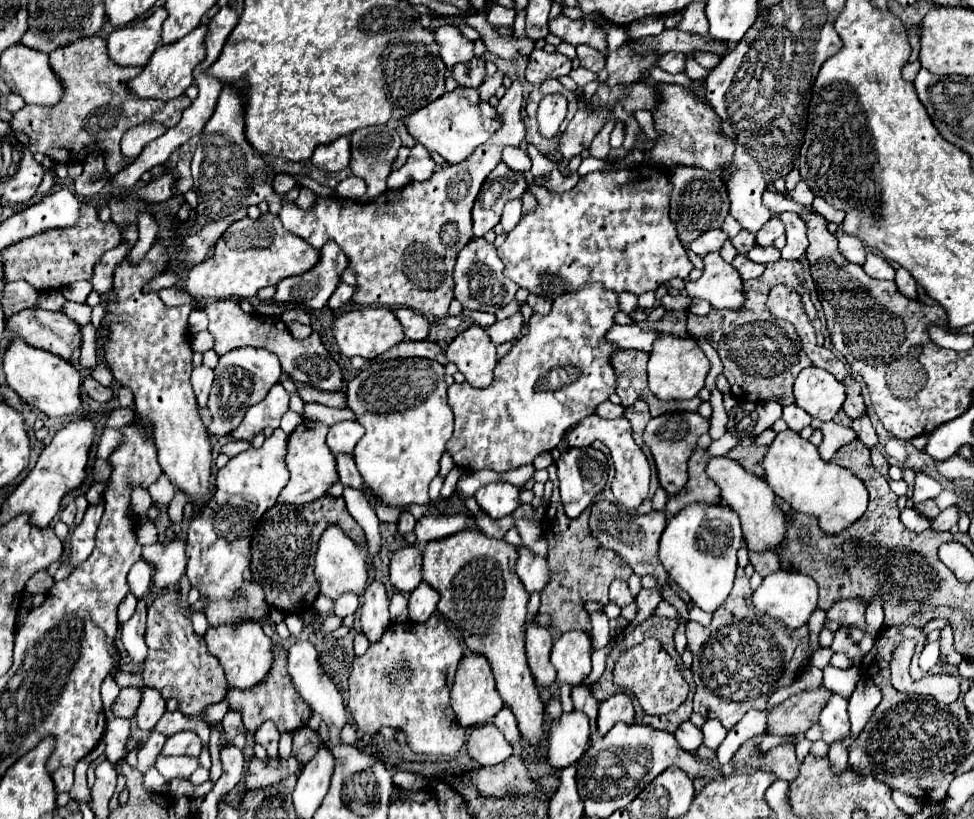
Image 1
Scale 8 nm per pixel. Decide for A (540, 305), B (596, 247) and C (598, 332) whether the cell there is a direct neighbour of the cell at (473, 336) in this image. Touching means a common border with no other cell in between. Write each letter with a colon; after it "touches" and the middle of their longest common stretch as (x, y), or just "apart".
A: apart
B: apart
C: touches (486, 386)

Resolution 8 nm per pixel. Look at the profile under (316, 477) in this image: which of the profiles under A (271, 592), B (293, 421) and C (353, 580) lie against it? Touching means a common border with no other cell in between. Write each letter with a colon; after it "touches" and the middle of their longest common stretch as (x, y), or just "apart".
A: touches (302, 504)
B: touches (296, 426)
C: apart

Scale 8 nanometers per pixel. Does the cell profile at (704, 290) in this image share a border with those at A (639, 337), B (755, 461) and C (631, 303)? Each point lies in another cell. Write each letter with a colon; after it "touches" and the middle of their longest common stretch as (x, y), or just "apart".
A: apart
B: apart
C: apart

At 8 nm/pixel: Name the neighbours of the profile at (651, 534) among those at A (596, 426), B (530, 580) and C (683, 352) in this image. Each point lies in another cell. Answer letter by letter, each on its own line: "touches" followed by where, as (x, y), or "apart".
A: touches (621, 506)
B: apart
C: apart

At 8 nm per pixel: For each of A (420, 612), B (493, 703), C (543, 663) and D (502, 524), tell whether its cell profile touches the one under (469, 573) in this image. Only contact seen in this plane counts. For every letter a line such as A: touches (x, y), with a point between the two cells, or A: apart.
A: touches (435, 590)
B: touches (493, 675)
C: touches (526, 656)
D: touches (489, 536)

